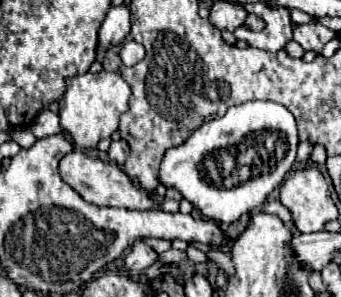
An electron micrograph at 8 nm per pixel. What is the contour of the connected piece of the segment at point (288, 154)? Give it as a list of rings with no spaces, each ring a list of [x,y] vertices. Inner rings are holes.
[[[247,101],[241,105],[229,107],[223,117],[203,123],[183,145],[169,149],[161,163],[159,181],[165,187],[175,187],[205,217],[211,217],[213,221],[219,221],[221,225],[229,225],[229,223],[237,221],[243,213],[249,213],[251,209],[261,207],[265,197],[283,183],[285,175],[291,171],[291,167],[295,163],[297,141],[299,141],[297,123],[295,123],[293,113],[287,107],[273,103],[273,101]],[[257,139],[259,139],[259,153],[257,153]],[[241,141],[245,145],[251,145],[253,155],[259,155],[259,163],[253,161],[253,165],[251,165],[251,169],[259,169],[257,175],[231,189],[217,187],[211,181],[203,179],[205,177],[203,161],[211,153],[239,145]]]

